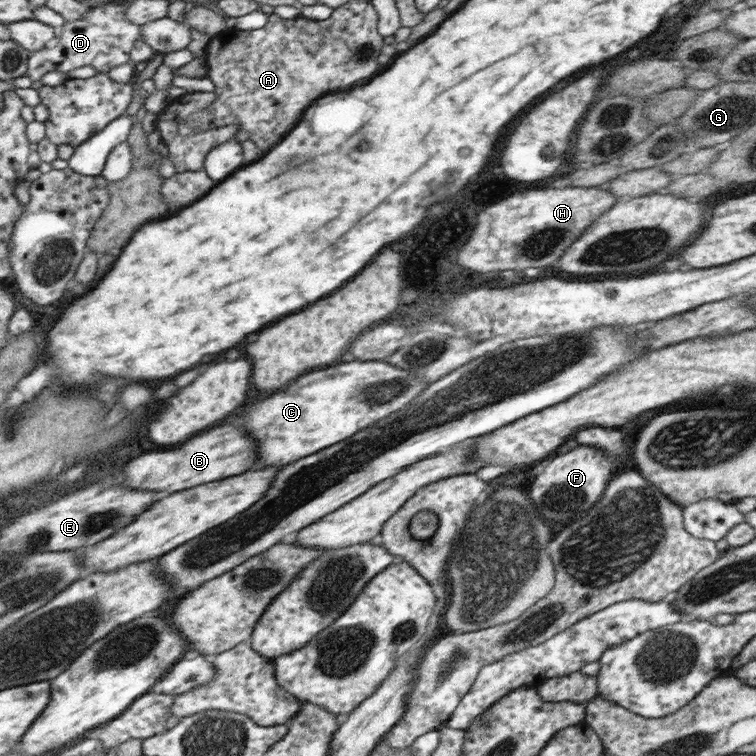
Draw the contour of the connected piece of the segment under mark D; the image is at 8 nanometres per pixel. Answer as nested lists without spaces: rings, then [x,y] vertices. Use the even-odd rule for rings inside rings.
[[[112,2],[97,5],[83,20],[66,21],[57,31],[57,38],[50,46],[33,51],[29,57],[28,76],[31,80],[40,80],[51,71],[71,72],[75,68],[91,66],[99,73],[108,73],[113,67],[129,62],[129,52],[139,36],[140,26],[126,19],[128,5],[124,2]]]

